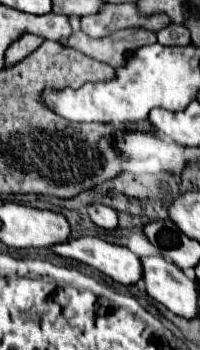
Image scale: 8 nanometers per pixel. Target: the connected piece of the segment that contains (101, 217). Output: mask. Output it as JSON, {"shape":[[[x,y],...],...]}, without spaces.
{"shape":[[[91,204],[89,206],[89,216],[99,228],[105,228],[105,230],[115,230],[117,228],[117,212],[109,206]]]}

